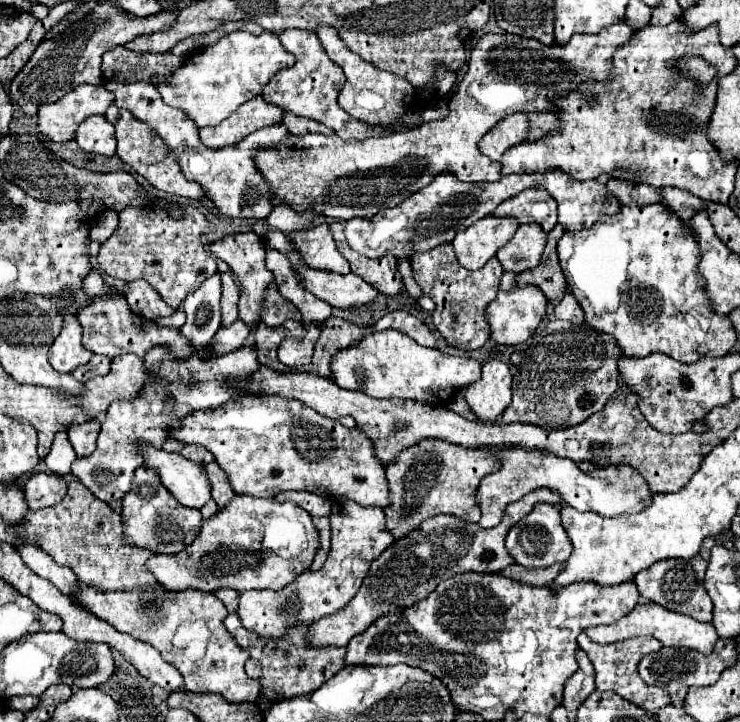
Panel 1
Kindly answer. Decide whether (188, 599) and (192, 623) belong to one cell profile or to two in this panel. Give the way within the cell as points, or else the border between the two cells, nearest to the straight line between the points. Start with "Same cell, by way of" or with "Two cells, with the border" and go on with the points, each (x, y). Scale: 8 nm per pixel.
Same cell, by way of (188, 617)

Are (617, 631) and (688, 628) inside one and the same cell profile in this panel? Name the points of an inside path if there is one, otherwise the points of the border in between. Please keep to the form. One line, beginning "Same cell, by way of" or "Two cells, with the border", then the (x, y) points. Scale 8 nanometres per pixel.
Same cell, by way of (678, 626)

